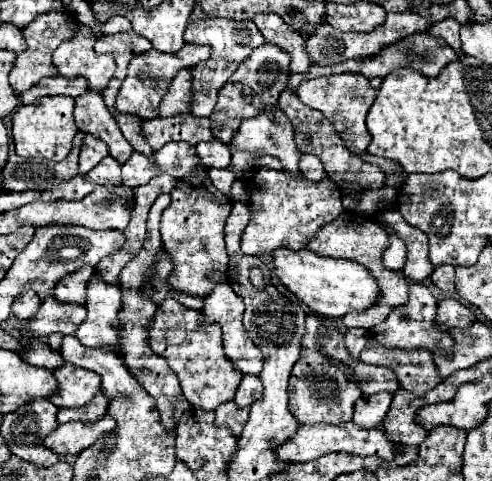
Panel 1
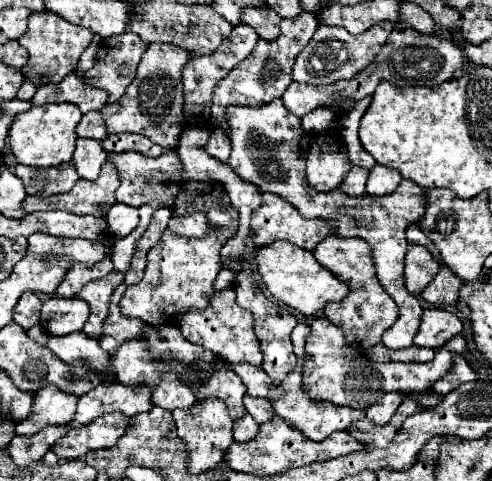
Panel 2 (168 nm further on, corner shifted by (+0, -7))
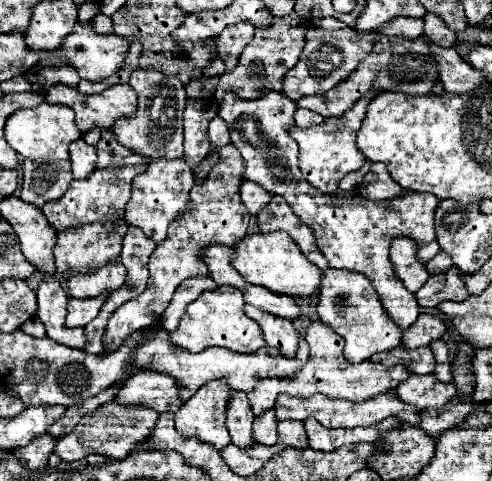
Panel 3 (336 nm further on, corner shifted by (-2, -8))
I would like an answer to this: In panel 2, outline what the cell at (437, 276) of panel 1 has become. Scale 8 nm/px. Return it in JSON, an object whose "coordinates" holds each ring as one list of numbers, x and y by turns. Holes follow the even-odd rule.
{"coordinates":[[441,267,439,273,433,277,433,281,423,289,421,297,433,305,451,305,459,299,461,287,463,281,457,279,457,275,451,269]]}

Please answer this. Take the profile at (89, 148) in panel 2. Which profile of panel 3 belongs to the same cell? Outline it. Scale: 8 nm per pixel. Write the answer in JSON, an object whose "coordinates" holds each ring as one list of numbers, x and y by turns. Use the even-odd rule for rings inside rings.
{"coordinates":[[75,140,69,146,69,154,71,154,71,170,73,170,73,178,85,180,93,170,95,170,95,146,85,144,83,140]]}

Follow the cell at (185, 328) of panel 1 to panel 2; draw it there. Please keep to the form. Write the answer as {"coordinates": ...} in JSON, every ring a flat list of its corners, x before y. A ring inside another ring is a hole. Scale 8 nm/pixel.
{"coordinates":[[225,367,221,371,213,371,213,377,197,387,197,399,207,397,221,399,227,405,231,421,237,421,245,415,245,385,241,383,241,379,237,379,237,375,233,375,233,371,225,371]]}

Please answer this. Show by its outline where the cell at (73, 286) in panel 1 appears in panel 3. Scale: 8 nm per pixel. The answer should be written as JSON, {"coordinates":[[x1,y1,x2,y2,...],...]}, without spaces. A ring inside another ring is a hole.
{"coordinates":[[119,220,117,224,115,222,85,224,79,228,67,228,63,232,57,232,57,244,53,252,55,252,55,266,61,282,67,282,71,274,91,274,103,268,103,264,115,262,119,258,119,248,125,232,127,232,127,224,123,220]]}

